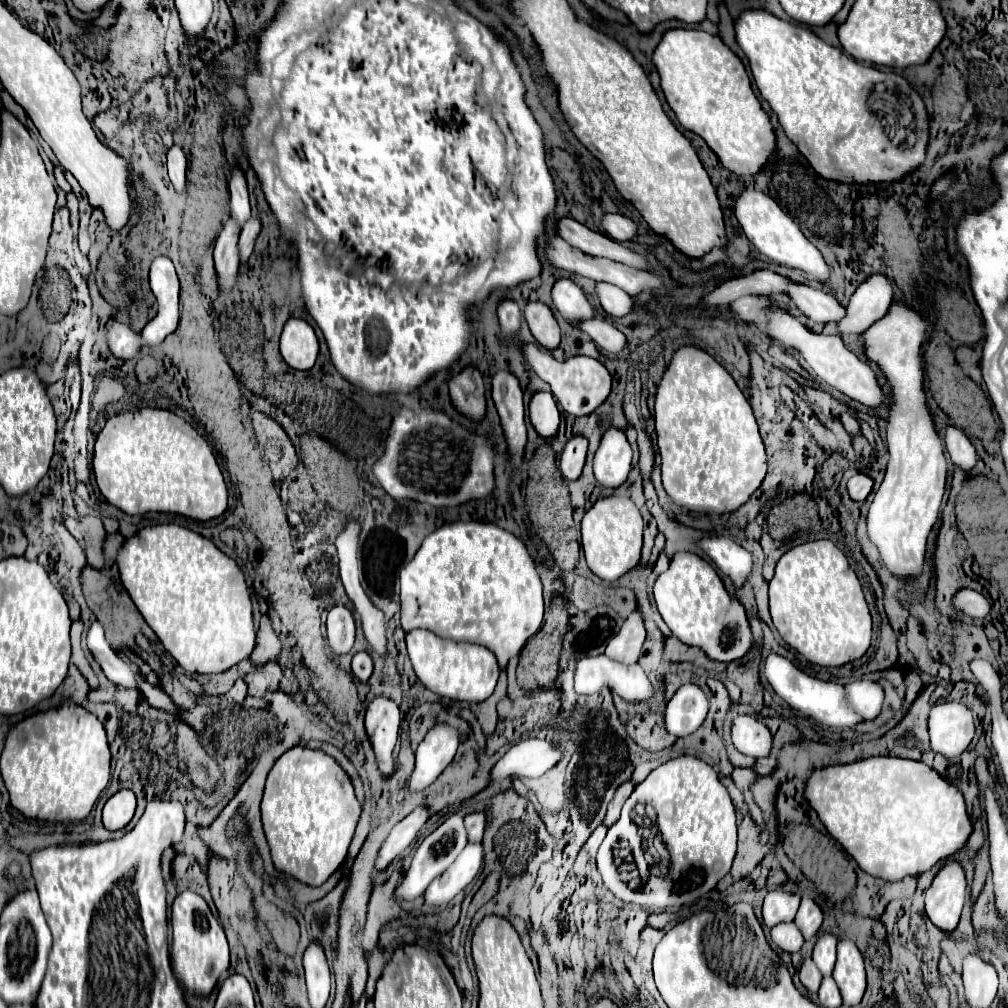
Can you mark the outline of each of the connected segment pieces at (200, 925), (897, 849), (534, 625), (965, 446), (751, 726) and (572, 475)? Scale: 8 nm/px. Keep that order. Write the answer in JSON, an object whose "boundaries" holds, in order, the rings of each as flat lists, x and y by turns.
{"boundaries":[[[187,890,181,892,173,902,171,916,171,970,181,990,195,998,209,998,221,972,229,968,229,944,219,920,211,914,207,902]],[[875,756,853,764,815,770,807,780,805,798,845,852,855,858,867,874,887,882,897,882,905,876,919,876,931,870,935,864,963,850,973,832,973,822,969,818,963,792,953,782,939,776,937,770,917,760]],[[453,522,453,524,445,524,441,528,437,528,435,532,431,532,419,552,415,554,415,558,401,570,401,626,405,632,411,632,415,628,425,628,425,630,431,630,435,632,437,636,441,638,449,638,449,640,455,640,455,642,473,642,473,644,481,644,485,648,489,648,495,656,497,656,497,662,499,662,499,668,507,668,507,662,515,656,519,656,521,648,525,646,525,642,541,628,543,624,543,594,541,594,541,578,539,578,539,572,535,568,535,562,533,558,529,556,525,544,513,536,511,532,499,528,497,524,489,524,489,522]],[[947,426,945,430,945,446,951,456,951,460,961,466,965,472,971,472,971,468,977,462,977,452,969,438,955,426]],[[755,716,735,718,731,736,733,736,735,748,747,756,753,756,753,758,769,756,773,750,773,734]],[[575,436,567,442,567,446,561,454,561,464,559,464,559,470,565,480,573,482,581,476,581,470,585,464,585,454,587,454,587,440,583,436]]]}

